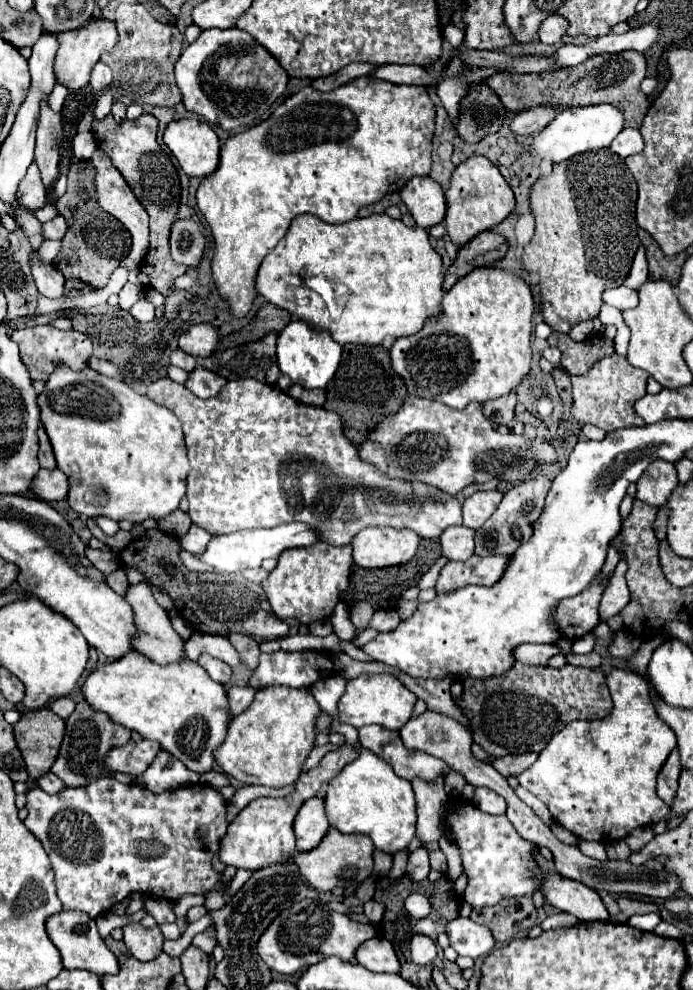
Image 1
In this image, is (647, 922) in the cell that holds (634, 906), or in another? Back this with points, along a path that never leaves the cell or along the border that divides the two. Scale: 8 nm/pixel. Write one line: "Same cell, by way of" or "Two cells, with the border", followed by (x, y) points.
Two cells, with the border (627, 922), (627, 920), (634, 915), (644, 915), (646, 913), (651, 912), (657, 912), (657, 914), (660, 914)

